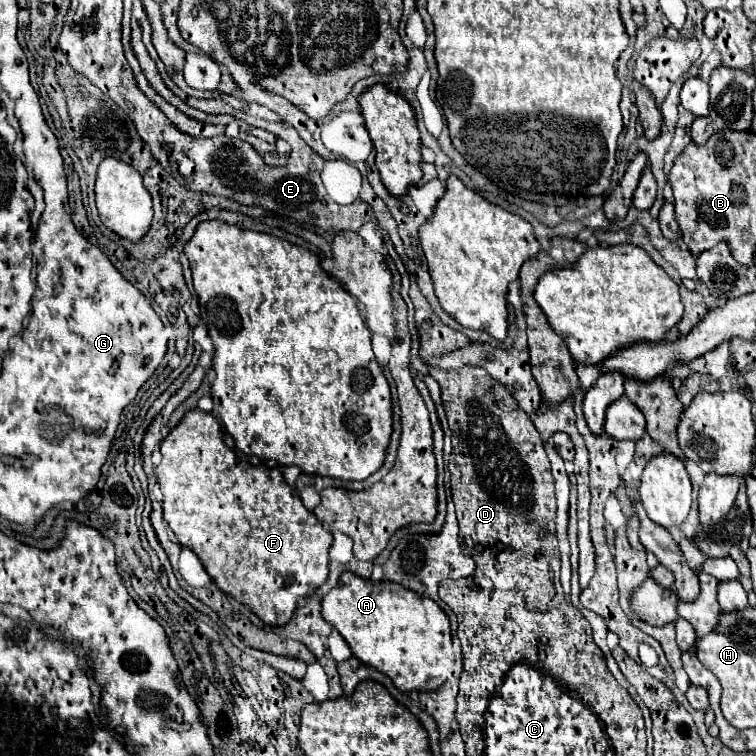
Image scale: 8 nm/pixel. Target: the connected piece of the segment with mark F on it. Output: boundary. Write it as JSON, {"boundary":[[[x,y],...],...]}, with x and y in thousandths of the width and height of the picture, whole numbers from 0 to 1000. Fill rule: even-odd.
{"boundary":[[[267,542],[246,545],[238,561],[217,579],[212,598],[214,611],[206,616],[206,632],[217,656],[217,685],[235,717],[259,730],[294,783],[325,799],[349,825],[376,828],[386,817],[394,794],[431,772],[434,728],[439,722],[439,706],[402,672],[392,648],[376,638],[376,616],[304,595],[294,585],[291,558]]]}

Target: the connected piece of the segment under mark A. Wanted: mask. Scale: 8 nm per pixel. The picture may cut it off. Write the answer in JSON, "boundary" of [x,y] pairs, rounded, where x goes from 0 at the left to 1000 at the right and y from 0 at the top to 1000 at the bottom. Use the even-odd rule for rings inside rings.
{"boundary":[[[455,757],[450,762],[450,770],[426,791],[426,815],[431,823],[437,823],[452,844],[460,849],[466,865],[508,889],[519,897],[521,907],[529,915],[545,915],[545,913],[577,913],[582,910],[595,886],[601,884],[601,862],[598,862],[598,844],[595,844],[595,820],[590,810],[569,791],[556,791],[545,780],[521,772],[521,770],[489,770],[468,757]]]}

